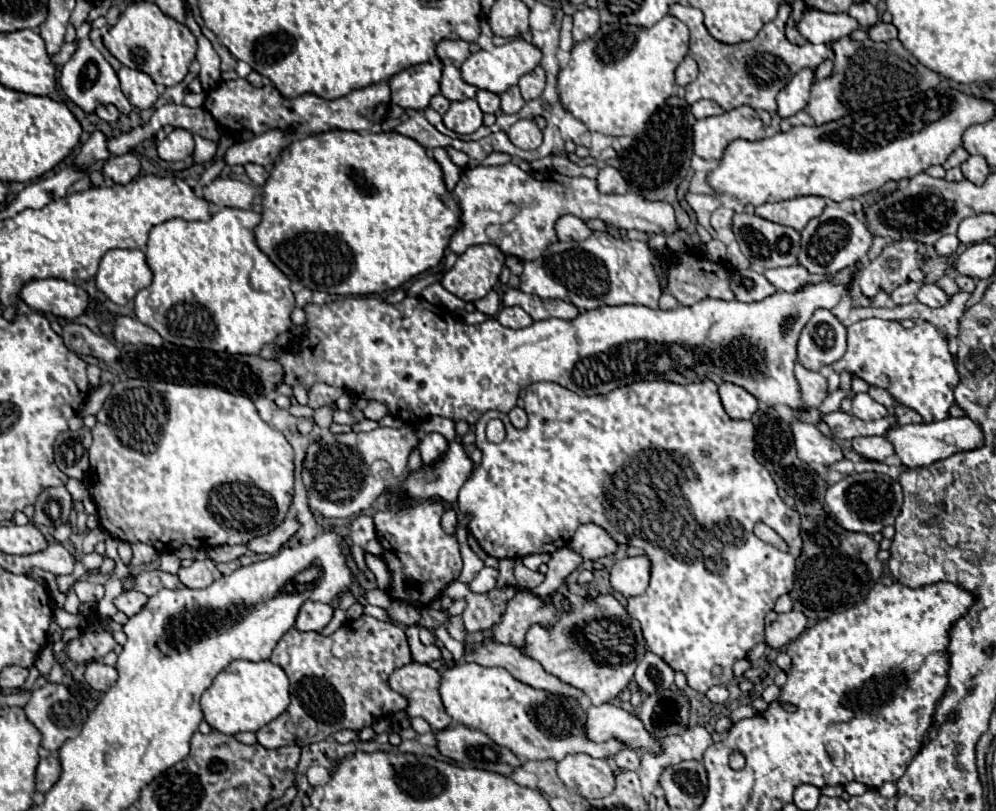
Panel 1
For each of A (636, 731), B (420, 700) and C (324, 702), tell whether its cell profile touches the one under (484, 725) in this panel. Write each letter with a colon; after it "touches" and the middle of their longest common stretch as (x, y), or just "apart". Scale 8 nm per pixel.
A: touches (585, 730)
B: touches (443, 702)
C: apart

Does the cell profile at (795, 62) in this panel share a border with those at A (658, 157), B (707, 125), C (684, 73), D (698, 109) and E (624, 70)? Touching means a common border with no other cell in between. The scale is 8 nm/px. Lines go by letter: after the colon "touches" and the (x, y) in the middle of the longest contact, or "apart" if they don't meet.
A: touches (686, 99)
B: touches (741, 106)
C: touches (698, 70)
D: touches (712, 100)
E: touches (686, 26)

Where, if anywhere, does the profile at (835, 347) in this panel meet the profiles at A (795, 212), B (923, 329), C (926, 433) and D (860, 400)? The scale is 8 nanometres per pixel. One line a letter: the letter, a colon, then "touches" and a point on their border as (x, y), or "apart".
A: apart
B: touches (845, 350)
C: apart
D: apart

